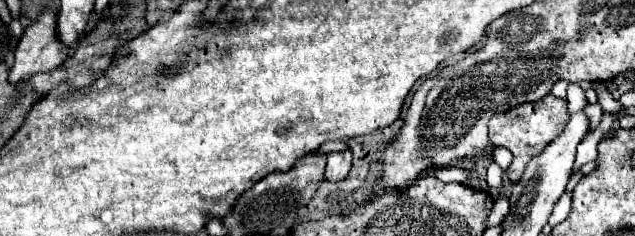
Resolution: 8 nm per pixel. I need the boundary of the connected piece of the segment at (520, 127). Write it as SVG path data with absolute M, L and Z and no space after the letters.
M548 94L546 98L542 98L534 104L526 102L522 106L514 106L514 110L508 110L506 114L498 114L498 116L490 118L490 142L494 146L506 146L514 156L512 164L508 168L512 182L518 182L518 178L522 176L522 170L526 168L526 162L530 162L530 158L534 158L534 154L540 154L566 128L568 118L570 118L570 114L566 108L566 100L554 98L552 94Z

